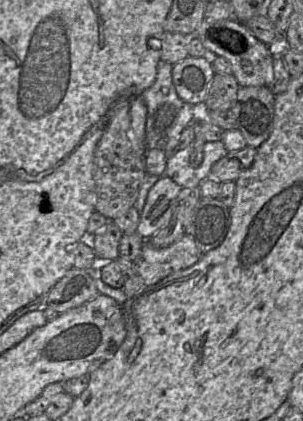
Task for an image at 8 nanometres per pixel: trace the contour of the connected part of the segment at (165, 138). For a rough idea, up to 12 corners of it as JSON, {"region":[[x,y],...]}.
{"region":[[160,59],[142,94],[147,149],[171,153],[198,118],[172,81],[173,64]]}

